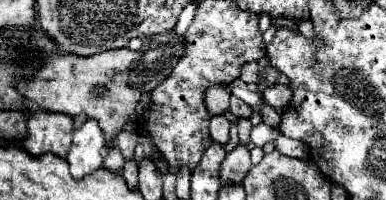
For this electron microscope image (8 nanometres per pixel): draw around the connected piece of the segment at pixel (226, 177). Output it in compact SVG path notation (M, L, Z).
M237 146L233 152L229 152L221 164L221 184L241 184L247 176L247 170L251 168L249 160L249 148Z

